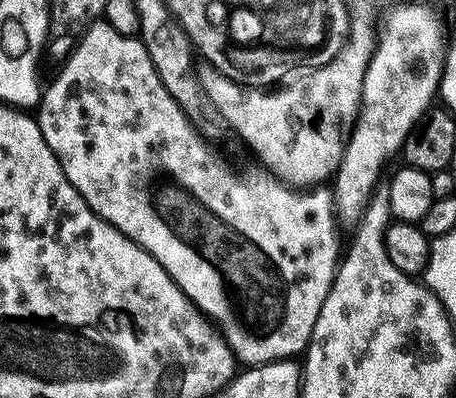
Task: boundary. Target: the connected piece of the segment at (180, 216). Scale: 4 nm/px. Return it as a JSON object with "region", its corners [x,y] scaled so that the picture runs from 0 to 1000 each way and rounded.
{"region":[[[215,48],[175,85],[173,101],[178,106],[162,118],[160,136],[145,148],[143,166],[125,183],[125,196],[110,214],[96,216],[86,271],[77,284],[81,317],[94,329],[94,349],[103,349],[103,369],[112,369],[112,379],[129,399],[164,480],[173,480],[178,497],[228,555],[250,565],[259,580],[333,641],[384,701],[388,716],[423,749],[469,809],[489,819],[496,854],[511,877],[511,894],[531,920],[561,922],[590,907],[621,907],[667,889],[686,849],[686,824],[700,802],[700,781],[730,721],[735,658],[741,653],[732,497],[713,485],[695,485],[689,495],[643,495],[645,482],[605,445],[579,440],[581,445],[568,447],[566,455],[526,445],[515,427],[502,425],[500,410],[480,387],[458,384],[456,369],[441,357],[439,339],[423,327],[425,307],[397,276],[397,261],[371,236],[366,219],[357,219],[331,158],[331,138],[307,90],[261,88],[252,68],[237,63],[228,48]]]}

